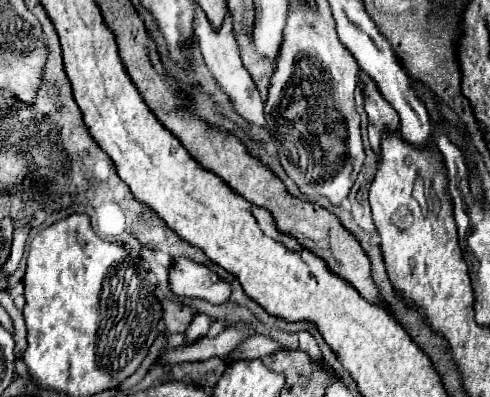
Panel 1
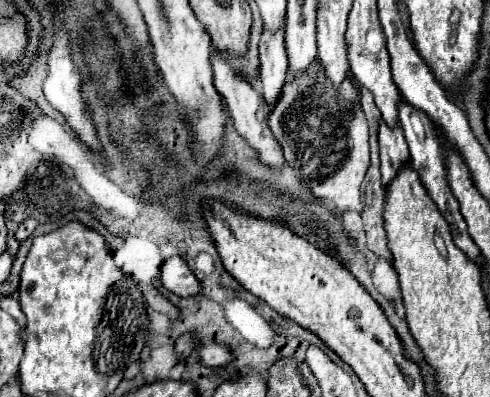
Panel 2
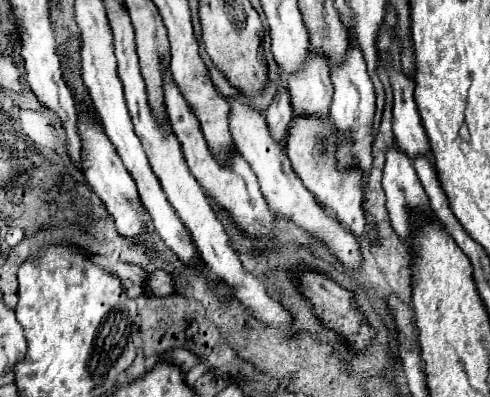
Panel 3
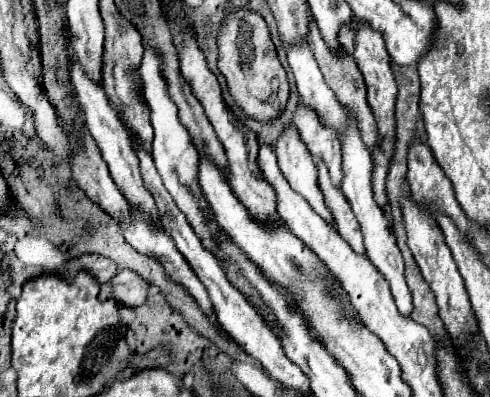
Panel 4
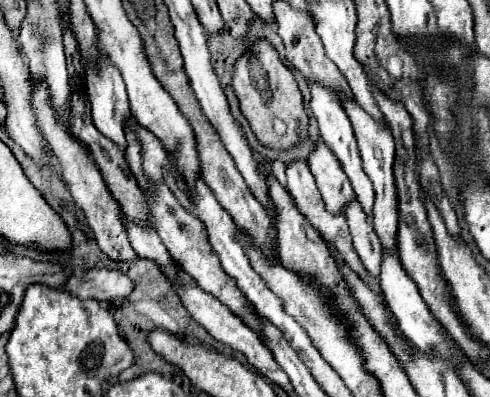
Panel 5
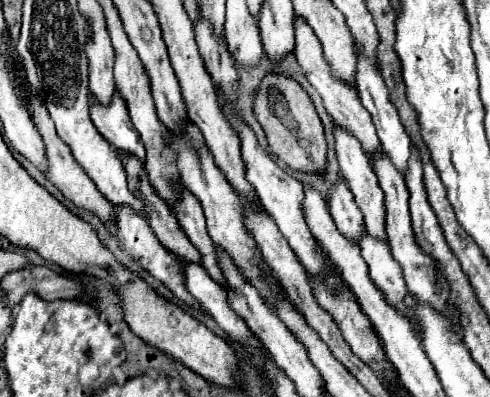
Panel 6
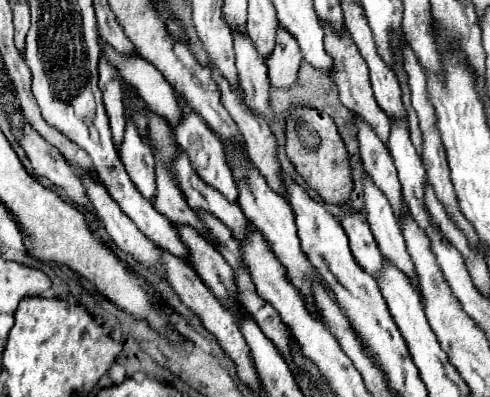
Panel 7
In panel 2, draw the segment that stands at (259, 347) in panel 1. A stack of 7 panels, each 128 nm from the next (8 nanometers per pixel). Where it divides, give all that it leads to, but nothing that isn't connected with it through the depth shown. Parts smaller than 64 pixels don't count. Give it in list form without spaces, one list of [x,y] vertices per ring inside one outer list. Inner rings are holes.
[[[210,344],[206,348],[202,348],[198,354],[196,354],[206,366],[228,366],[234,362],[234,356],[232,352],[226,348],[226,346],[220,346],[220,344]]]

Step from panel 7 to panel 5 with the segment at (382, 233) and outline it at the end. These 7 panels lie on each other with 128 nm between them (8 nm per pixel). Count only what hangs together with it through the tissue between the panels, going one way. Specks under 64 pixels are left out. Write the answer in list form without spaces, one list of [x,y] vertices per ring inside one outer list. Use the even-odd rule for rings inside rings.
[[[308,80],[308,90],[310,90],[310,112],[312,116],[318,120],[318,128],[320,128],[320,136],[326,144],[330,144],[330,148],[336,152],[340,164],[344,164],[344,172],[348,174],[352,188],[356,192],[356,198],[360,200],[362,208],[366,210],[366,214],[370,216],[372,212],[372,200],[374,200],[374,192],[372,192],[372,182],[368,180],[368,176],[362,170],[362,160],[358,154],[358,146],[356,146],[356,138],[352,132],[352,124],[344,112],[344,108],[340,106],[338,98],[334,96],[332,90],[328,90],[324,84],[320,84],[318,80]]]

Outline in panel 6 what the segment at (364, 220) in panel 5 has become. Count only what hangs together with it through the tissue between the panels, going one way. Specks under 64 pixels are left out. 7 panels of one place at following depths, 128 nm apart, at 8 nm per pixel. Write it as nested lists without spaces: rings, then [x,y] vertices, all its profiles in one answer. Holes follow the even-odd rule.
[[[364,232],[358,240],[358,246],[362,250],[362,258],[368,264],[372,282],[378,284],[384,296],[388,296],[390,304],[396,304],[396,308],[400,308],[400,296],[408,290],[404,288],[404,280],[400,278],[400,268],[396,268],[396,260],[392,260],[388,252],[388,244]]]

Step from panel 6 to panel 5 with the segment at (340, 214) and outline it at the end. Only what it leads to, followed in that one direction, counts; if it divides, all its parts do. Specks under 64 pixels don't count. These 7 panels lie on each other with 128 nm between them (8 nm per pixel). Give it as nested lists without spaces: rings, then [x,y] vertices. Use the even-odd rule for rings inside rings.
[[[324,140],[314,144],[314,150],[308,156],[308,166],[316,178],[322,200],[328,204],[328,208],[332,208],[332,212],[342,212],[344,204],[354,198],[354,190],[342,170],[342,164]]]

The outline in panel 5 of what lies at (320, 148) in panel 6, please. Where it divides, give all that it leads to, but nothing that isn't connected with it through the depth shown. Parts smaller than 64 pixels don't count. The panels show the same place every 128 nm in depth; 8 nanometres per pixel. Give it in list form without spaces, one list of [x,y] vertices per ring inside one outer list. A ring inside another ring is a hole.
[[[266,38],[246,44],[246,52],[232,66],[232,90],[240,102],[240,110],[248,120],[256,138],[270,148],[290,148],[306,138],[306,112],[302,94],[292,72],[282,64],[278,52]]]

